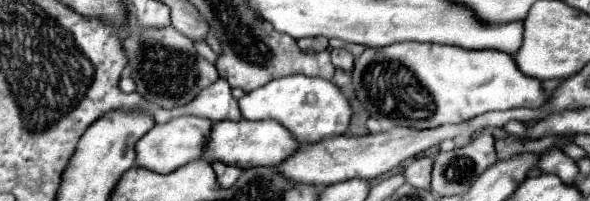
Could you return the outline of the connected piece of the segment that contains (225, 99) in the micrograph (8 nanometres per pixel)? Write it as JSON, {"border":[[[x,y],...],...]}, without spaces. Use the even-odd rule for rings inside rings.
{"border":[[[218,79],[216,83],[200,91],[198,97],[190,101],[188,105],[172,107],[172,109],[154,107],[156,123],[168,123],[170,119],[180,117],[180,115],[196,115],[196,117],[204,117],[210,121],[224,121],[224,119],[238,121],[240,109],[238,109],[238,101],[230,93],[228,81]]]}

